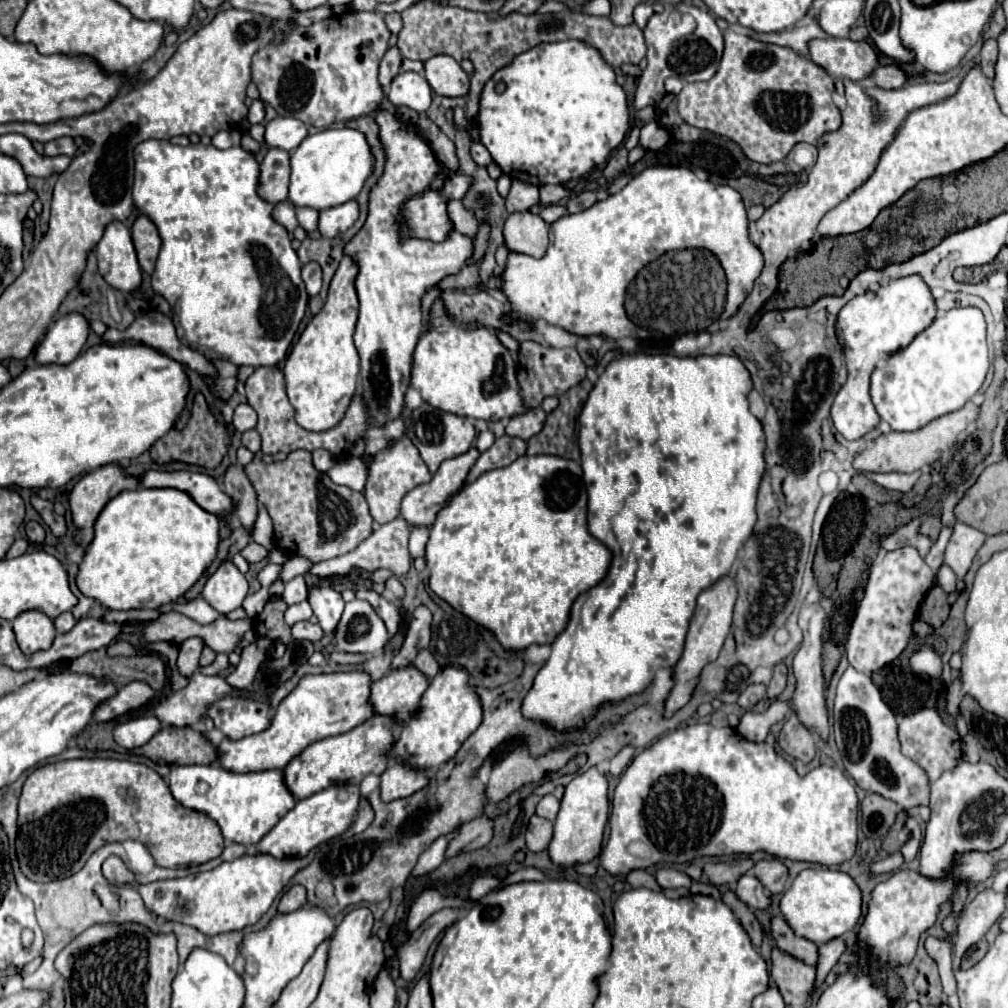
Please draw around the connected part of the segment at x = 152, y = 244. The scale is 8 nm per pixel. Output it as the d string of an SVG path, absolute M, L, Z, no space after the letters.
M140 215L134 221L134 225L132 225L132 241L134 241L134 249L136 249L140 269L144 273L152 273L162 241L160 241L156 225L146 215Z

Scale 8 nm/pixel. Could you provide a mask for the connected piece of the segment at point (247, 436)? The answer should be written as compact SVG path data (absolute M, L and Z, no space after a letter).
M250 429L246 433L242 433L242 445L246 449L250 449L252 453L258 453L260 451L260 435L256 429Z

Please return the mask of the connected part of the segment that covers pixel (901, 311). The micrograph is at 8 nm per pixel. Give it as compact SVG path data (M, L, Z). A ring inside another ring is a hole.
M908 275L902 279L892 279L882 285L878 291L866 291L850 299L836 321L836 335L844 347L844 355L848 361L848 381L838 391L832 405L832 421L840 435L848 441L864 437L872 431L880 417L870 399L870 375L878 361L888 359L894 351L908 347L910 341L922 333L936 317L936 303L930 293L930 287L924 283L920 275Z

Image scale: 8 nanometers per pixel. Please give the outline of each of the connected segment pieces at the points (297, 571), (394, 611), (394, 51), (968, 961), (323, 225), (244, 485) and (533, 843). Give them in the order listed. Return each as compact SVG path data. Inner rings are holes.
M290 557L290 559L284 563L284 569L282 569L282 573L280 573L280 579L282 579L282 581L290 581L290 579L296 577L296 575L304 575L306 571L310 571L312 565L314 565L314 563L312 563L310 559L306 559L306 557Z
M362 591L362 599L370 601L370 605L376 609L376 613L384 619L384 623L388 627L388 633L394 635L398 631L398 623L400 623L398 607L392 605L390 601L386 601L382 595L378 595L374 591Z
M398 47L388 49L388 51L386 51L386 55L382 57L378 83L382 85L382 89L384 89L384 91L386 91L386 87L390 87L390 81L398 75L398 71L400 71L400 63L402 63L402 57L398 55Z
M982 939L982 943L976 943L974 947L970 947L966 953L964 953L964 959L962 959L962 967L964 969L970 969L974 963L978 963L982 959L982 955L986 955L988 951L988 943Z
M350 201L342 207L330 207L330 211L322 211L318 219L318 231L324 239L334 239L336 235L344 233L348 227L354 225L358 219L358 203Z
M230 465L224 473L224 489L234 499L234 515L244 527L252 527L258 513L258 499L244 467Z
M534 815L528 823L526 829L526 845L530 851L542 851L548 847L552 839L552 823L548 819L542 819L538 815Z

